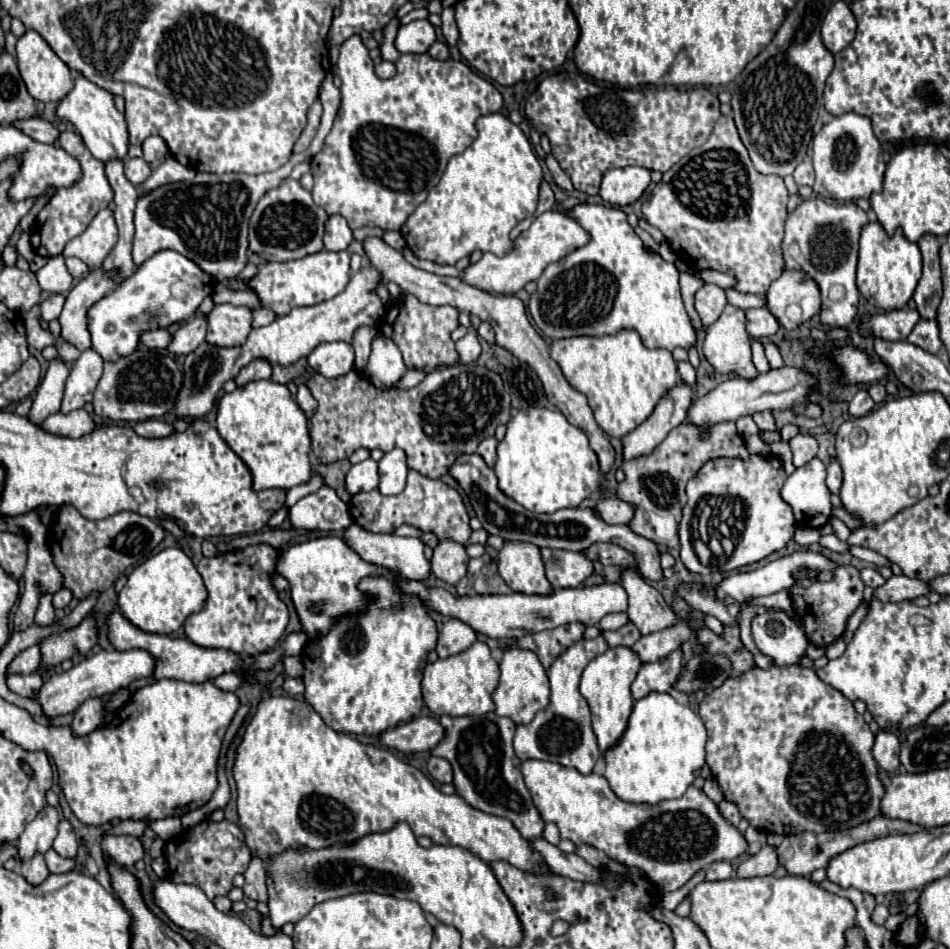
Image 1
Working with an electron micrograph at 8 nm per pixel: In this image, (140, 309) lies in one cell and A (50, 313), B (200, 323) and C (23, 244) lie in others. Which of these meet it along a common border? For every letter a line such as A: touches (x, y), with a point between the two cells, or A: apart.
A: apart
B: touches (187, 319)
C: apart

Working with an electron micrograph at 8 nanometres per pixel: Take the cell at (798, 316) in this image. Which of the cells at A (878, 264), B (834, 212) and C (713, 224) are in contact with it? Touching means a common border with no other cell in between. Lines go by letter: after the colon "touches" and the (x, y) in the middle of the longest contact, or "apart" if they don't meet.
A: apart
B: touches (815, 282)
C: touches (773, 281)

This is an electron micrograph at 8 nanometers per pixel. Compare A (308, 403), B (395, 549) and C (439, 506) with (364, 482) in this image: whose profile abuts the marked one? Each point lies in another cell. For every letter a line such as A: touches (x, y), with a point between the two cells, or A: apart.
A: apart
B: apart
C: touches (365, 491)

